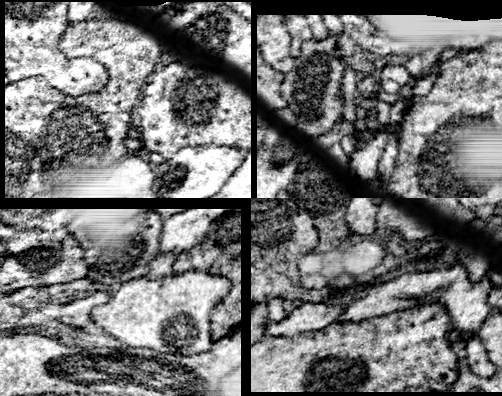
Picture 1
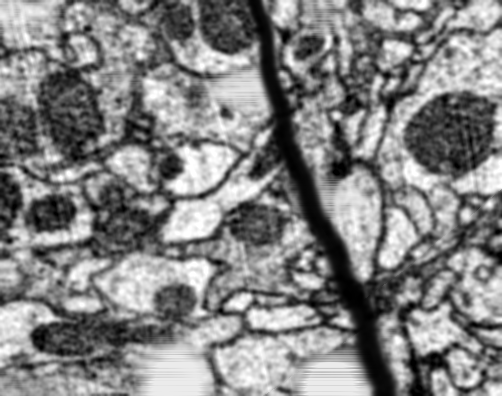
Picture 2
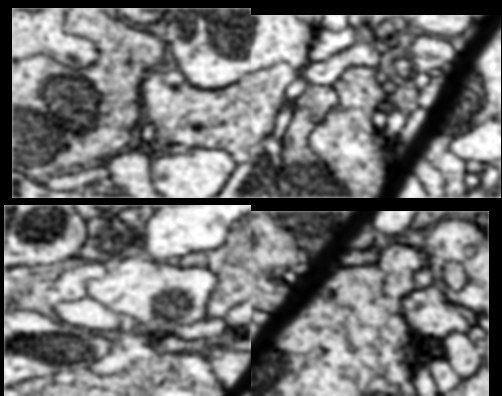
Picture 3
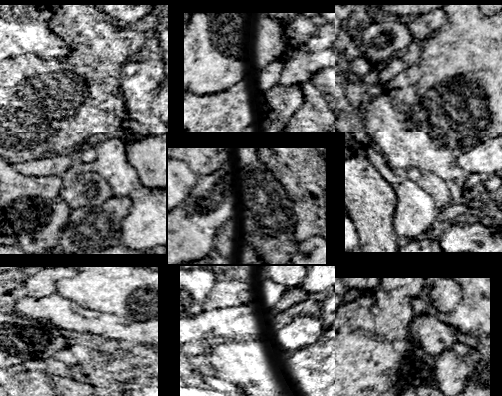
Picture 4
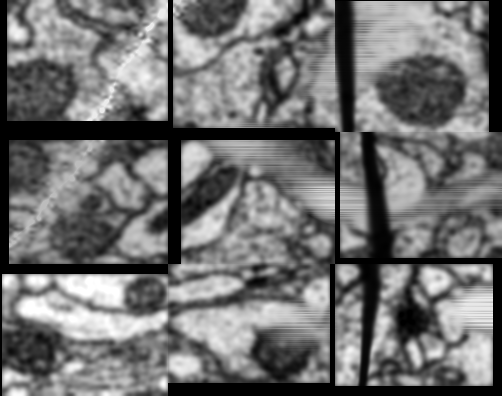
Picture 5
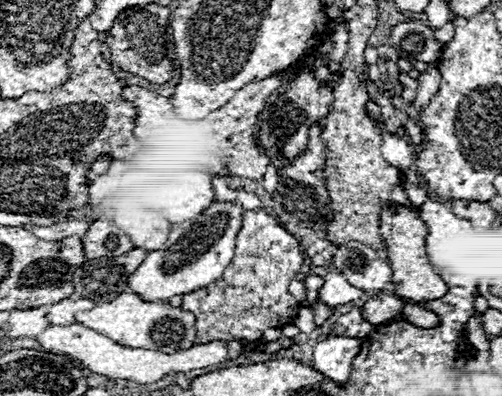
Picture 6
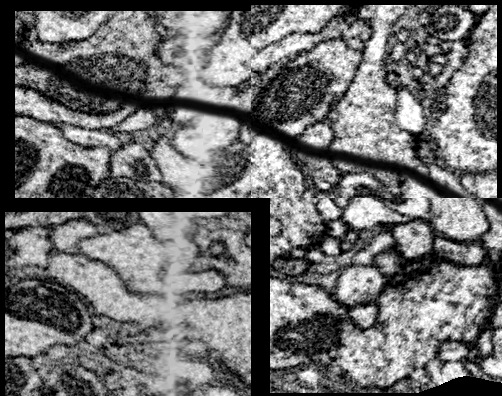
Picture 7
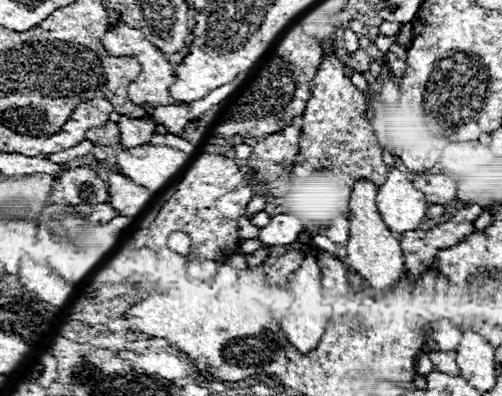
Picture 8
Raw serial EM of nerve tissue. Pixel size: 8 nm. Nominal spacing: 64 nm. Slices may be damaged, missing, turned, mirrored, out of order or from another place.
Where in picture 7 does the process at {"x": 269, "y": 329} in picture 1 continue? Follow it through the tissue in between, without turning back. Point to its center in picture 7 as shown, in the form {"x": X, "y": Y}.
{"x": 99, "y": 286}

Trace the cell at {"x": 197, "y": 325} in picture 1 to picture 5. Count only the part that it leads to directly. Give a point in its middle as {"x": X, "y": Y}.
{"x": 106, "y": 282}

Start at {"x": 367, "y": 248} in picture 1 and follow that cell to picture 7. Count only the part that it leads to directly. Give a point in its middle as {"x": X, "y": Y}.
{"x": 366, "y": 211}

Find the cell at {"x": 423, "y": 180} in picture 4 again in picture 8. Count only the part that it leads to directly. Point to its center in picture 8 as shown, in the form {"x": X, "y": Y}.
{"x": 440, "y": 189}

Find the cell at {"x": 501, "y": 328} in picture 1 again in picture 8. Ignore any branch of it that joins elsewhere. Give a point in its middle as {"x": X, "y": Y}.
{"x": 475, "y": 361}

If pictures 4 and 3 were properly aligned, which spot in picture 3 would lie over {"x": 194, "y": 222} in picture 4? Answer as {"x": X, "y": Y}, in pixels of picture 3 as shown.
{"x": 217, "y": 213}

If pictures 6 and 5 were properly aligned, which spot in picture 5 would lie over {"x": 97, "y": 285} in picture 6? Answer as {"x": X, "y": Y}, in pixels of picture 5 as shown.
{"x": 72, "y": 242}

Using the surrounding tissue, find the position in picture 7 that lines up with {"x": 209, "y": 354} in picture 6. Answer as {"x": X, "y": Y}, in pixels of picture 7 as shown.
{"x": 213, "y": 281}

